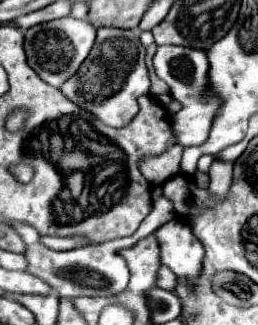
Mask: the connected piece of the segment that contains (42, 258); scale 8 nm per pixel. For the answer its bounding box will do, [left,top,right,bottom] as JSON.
[21,196,175,298]

